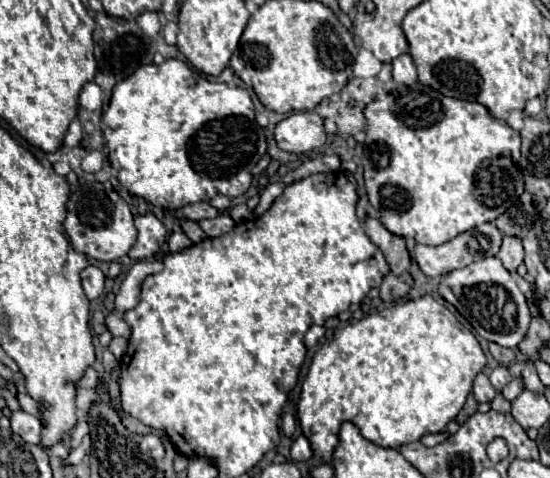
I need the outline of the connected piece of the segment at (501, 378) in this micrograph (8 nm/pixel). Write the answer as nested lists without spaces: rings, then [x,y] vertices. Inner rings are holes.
[[[498,366],[498,368],[494,368],[492,372],[490,372],[490,384],[500,392],[510,380],[512,380],[512,376],[510,376],[510,372],[504,368],[504,366]]]

